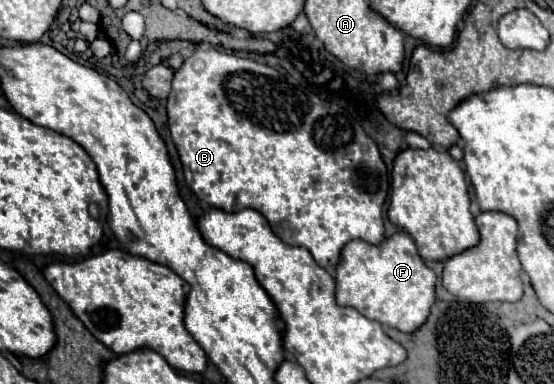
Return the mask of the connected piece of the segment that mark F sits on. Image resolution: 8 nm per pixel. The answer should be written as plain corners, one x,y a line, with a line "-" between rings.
405,232
393,234
377,246
351,240
343,246
335,266
337,304
355,308
365,318
401,332
413,332
427,320
429,308
435,302
435,282
435,272
423,264
413,238

